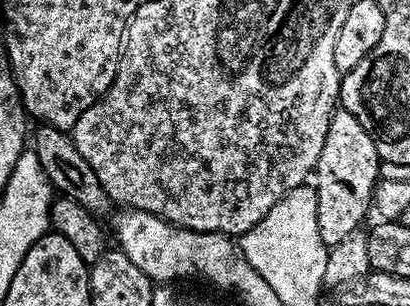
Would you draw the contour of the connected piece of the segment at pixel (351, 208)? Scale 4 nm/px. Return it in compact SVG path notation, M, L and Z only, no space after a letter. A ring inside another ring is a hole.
M347 109L334 110L328 123L328 139L324 139L324 151L320 151L316 170L316 225L320 236L328 246L344 243L348 235L363 228L366 212L371 212L374 188L378 184L380 158L376 143L368 131Z

